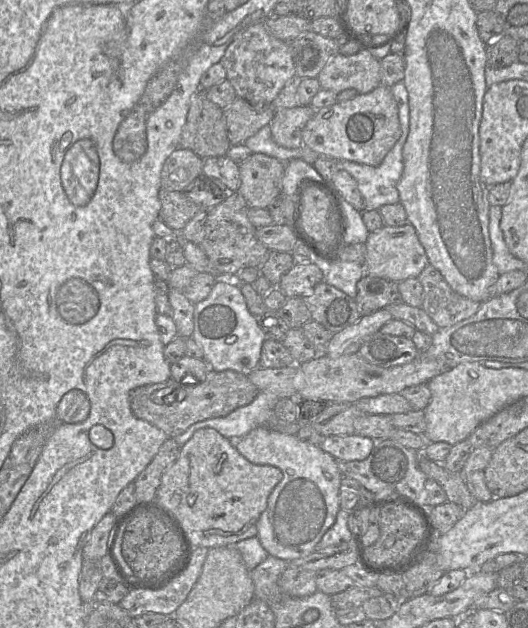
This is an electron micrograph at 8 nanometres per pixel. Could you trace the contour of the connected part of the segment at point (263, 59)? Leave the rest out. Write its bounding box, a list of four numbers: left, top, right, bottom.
[219,21,296,104]

